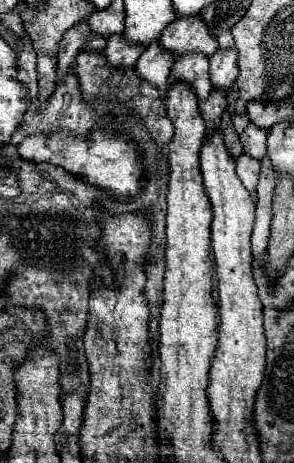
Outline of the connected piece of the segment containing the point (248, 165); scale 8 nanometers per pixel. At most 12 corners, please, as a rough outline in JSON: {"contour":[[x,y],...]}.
{"contour":[[247,154],[237,158],[237,176],[255,198],[259,162]]}

